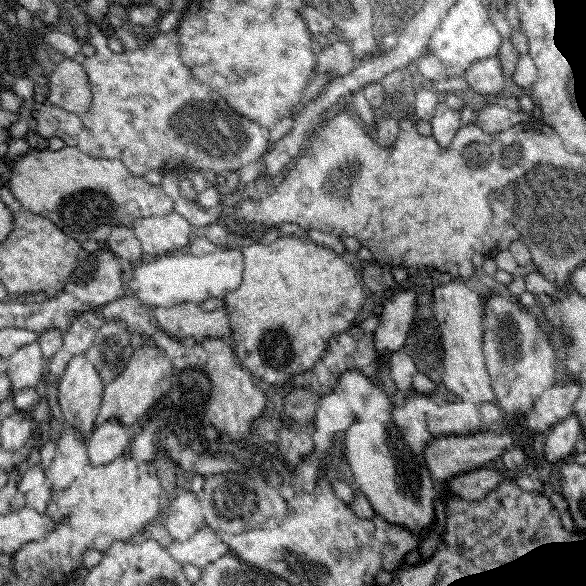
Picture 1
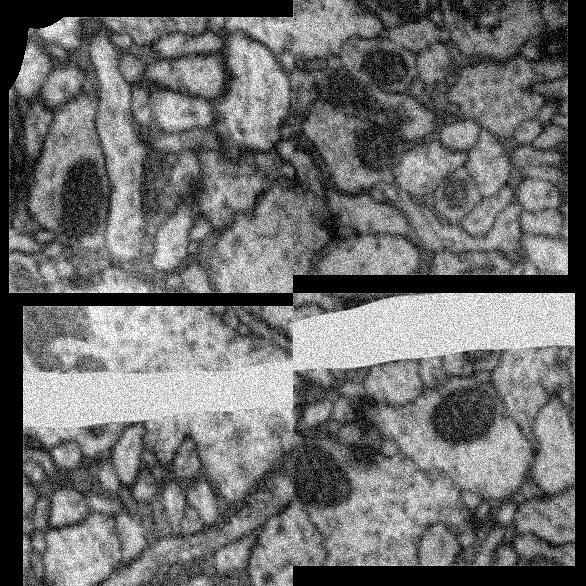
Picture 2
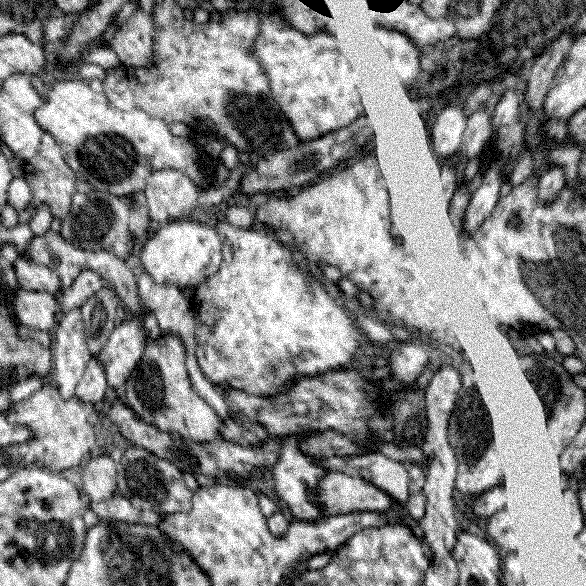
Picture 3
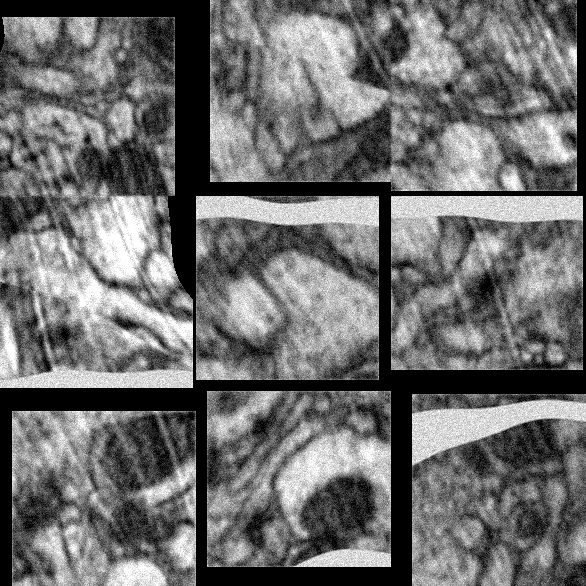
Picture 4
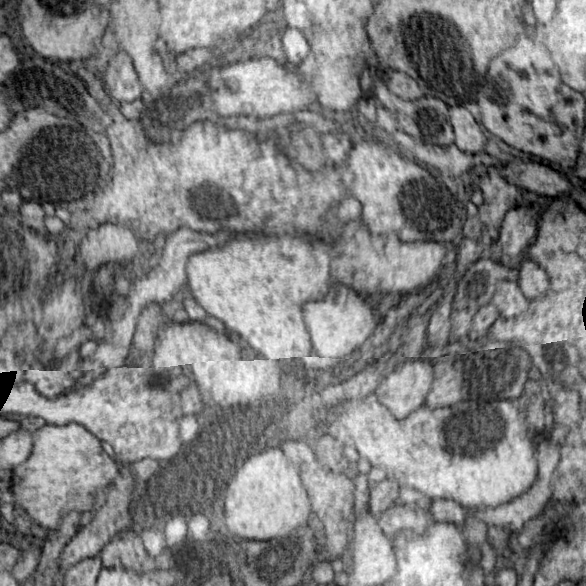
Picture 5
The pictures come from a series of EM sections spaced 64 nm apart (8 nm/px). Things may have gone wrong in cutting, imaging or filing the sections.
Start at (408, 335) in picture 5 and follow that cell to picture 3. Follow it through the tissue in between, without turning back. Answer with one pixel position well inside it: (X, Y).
(139, 210)

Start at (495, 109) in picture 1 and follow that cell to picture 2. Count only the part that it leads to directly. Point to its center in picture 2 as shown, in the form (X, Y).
(67, 456)

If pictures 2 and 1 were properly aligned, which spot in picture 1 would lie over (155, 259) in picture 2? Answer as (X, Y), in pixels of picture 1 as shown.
(418, 290)

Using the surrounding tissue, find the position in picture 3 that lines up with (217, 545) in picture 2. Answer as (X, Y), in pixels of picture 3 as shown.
(450, 84)

